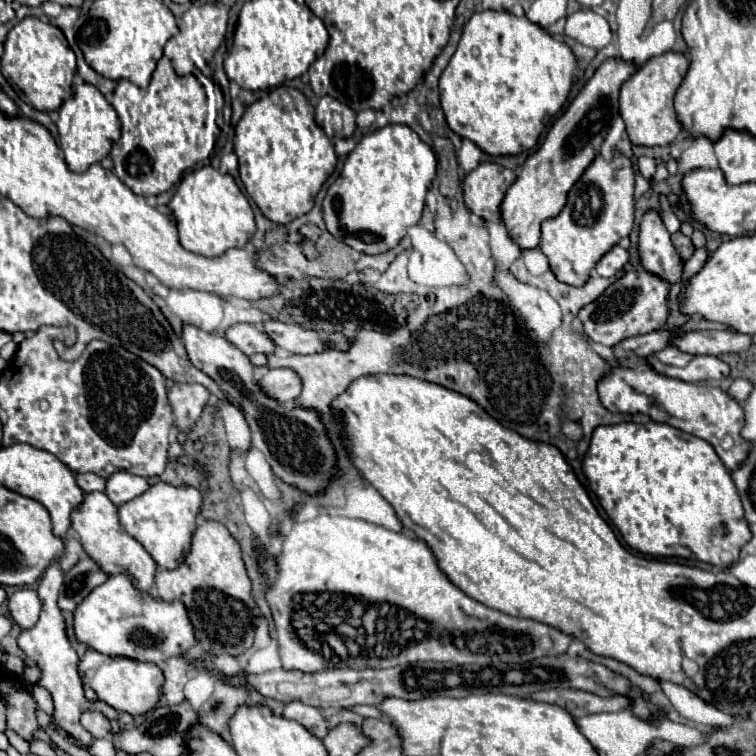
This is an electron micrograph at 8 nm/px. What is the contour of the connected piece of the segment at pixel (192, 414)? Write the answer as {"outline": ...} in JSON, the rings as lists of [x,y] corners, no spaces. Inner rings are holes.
{"outline":[[[174,383],[168,393],[168,401],[174,411],[176,427],[190,431],[190,427],[198,421],[208,397],[208,389],[198,383]]]}

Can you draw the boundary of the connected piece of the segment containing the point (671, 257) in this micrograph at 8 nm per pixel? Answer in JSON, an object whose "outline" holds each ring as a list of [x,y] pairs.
{"outline":[[[648,209],[640,221],[638,255],[640,255],[640,265],[646,271],[658,273],[670,285],[680,281],[682,277],[680,255],[670,241],[670,233],[662,223],[660,213],[654,209]]]}

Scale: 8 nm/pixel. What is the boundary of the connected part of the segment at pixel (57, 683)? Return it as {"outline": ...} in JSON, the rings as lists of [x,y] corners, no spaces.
{"outline":[[[54,563],[46,569],[44,577],[40,579],[40,585],[38,585],[38,595],[40,595],[40,601],[42,601],[42,613],[40,613],[40,619],[38,623],[28,629],[28,631],[22,631],[20,637],[18,637],[18,647],[38,665],[42,677],[38,679],[36,685],[44,687],[50,691],[52,695],[52,701],[54,701],[54,715],[52,719],[56,721],[56,725],[60,725],[64,731],[68,731],[70,735],[74,735],[76,739],[80,739],[82,743],[90,745],[92,743],[92,735],[88,735],[88,731],[84,731],[84,727],[80,725],[80,715],[82,711],[86,709],[98,709],[102,711],[108,719],[118,719],[120,717],[120,711],[112,709],[110,705],[102,703],[102,701],[96,701],[96,703],[90,703],[86,697],[84,697],[84,691],[82,691],[82,679],[78,675],[78,655],[74,651],[74,647],[70,645],[68,641],[68,635],[66,635],[66,623],[64,623],[64,617],[62,617],[62,611],[60,607],[56,605],[58,601],[58,593],[62,589],[62,577],[64,573],[60,571],[60,567]]]}

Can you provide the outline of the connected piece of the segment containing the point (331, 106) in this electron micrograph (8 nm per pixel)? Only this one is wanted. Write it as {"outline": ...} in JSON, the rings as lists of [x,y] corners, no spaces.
{"outline":[[[330,96],[322,97],[315,106],[315,121],[330,138],[352,137],[356,129],[356,113]]]}

